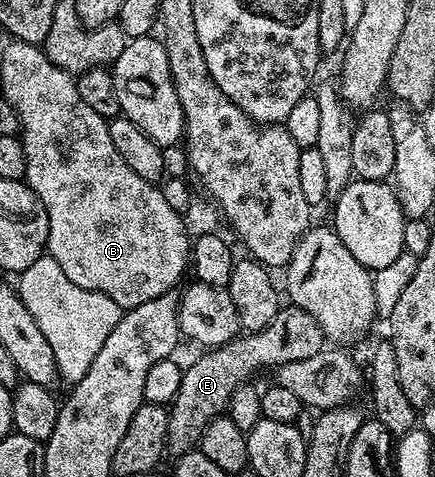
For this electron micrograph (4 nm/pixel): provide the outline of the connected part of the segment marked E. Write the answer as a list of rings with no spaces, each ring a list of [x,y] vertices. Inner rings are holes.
[[[292,304],[279,308],[276,319],[272,319],[268,327],[239,335],[227,345],[207,348],[203,357],[196,358],[182,370],[180,391],[176,391],[176,399],[168,406],[167,450],[181,455],[195,448],[202,440],[206,425],[229,410],[232,391],[247,384],[253,373],[261,369],[274,371],[284,363],[296,363],[296,359],[312,359],[312,355],[322,352],[323,348],[324,338],[316,319]]]

